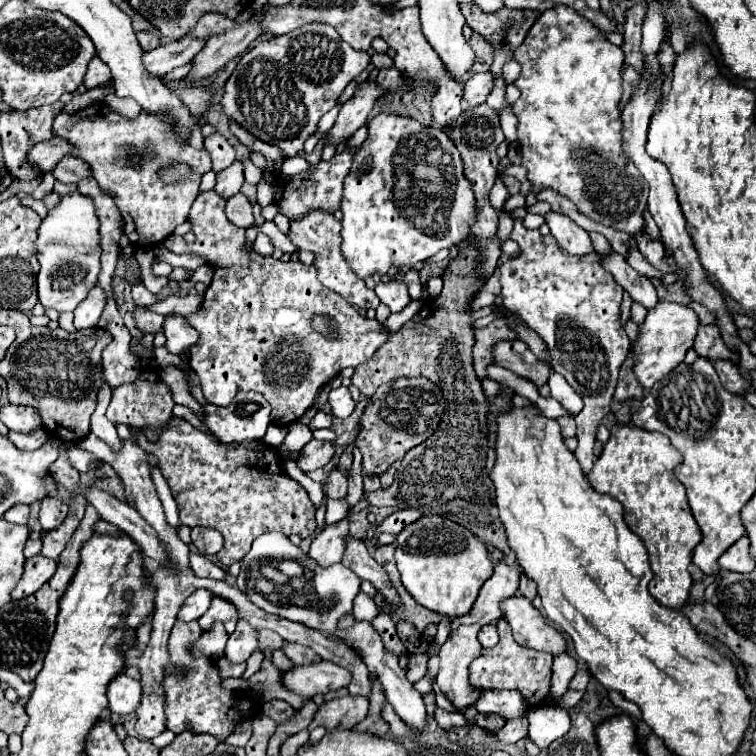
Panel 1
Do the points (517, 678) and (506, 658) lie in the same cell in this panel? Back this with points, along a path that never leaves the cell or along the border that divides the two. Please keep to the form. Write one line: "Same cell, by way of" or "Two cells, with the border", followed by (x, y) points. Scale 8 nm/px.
Same cell, by way of (511, 668)

